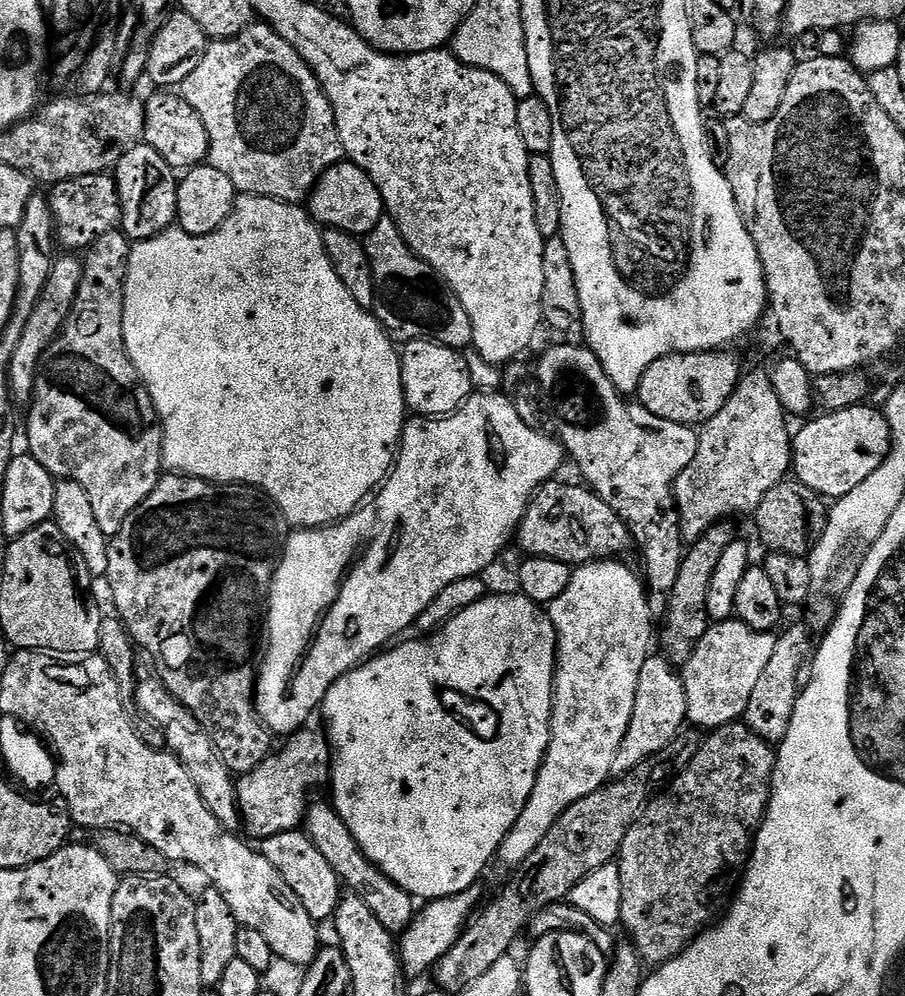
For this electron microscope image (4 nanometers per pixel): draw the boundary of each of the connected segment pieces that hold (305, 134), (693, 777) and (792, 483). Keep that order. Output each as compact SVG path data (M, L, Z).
M253 22L248 25L246 30L242 30L242 34L238 34L234 38L209 43L202 62L198 62L198 66L194 66L194 74L190 74L190 78L186 78L178 85L178 92L198 114L198 118L202 118L202 126L206 126L206 134L208 135L207 163L212 165L215 170L226 174L233 186L236 187L237 193L246 196L265 196L287 204L300 204L307 201L312 187L320 181L320 176L326 174L326 170L330 170L330 166L339 164L345 159L342 138L338 134L338 126L334 122L334 110L330 106L316 75L306 66L306 62L302 62L298 50L294 50L294 46L290 46L290 42L282 39L268 24Z
M743 722L711 729L701 739L698 754L694 754L694 758L690 758L690 766L686 766L686 770L682 770L682 774L674 777L671 784L667 785L663 790L657 791L656 795L648 801L648 805L644 807L639 820L632 825L631 830L626 834L626 838L622 838L622 846L618 857L620 873L622 874L620 924L623 927L628 927L627 939L636 948L637 954L644 959L645 965L659 966L668 960L673 960L678 953L687 948L700 935L703 929L709 927L725 911L730 900L730 896L724 893L728 888L728 879L736 871L737 875L747 865L748 858L752 855L756 832L760 828L760 823L764 821L764 815L768 809L768 800L772 797L772 775L776 769L776 754L777 749L773 745L766 743L758 734L754 734L754 730L750 730L747 724Z
M785 478L756 507L756 532L769 553L807 557L813 543L819 540L828 521L829 505L810 486L795 478Z

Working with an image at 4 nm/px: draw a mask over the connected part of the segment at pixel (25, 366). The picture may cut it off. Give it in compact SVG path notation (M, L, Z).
M64 254L64 257L62 256L52 261L46 290L42 290L40 301L34 306L34 314L30 314L30 322L26 322L26 326L22 330L22 340L18 342L18 348L14 350L14 358L10 362L8 385L12 391L13 401L20 406L27 405L31 401L34 382L36 381L36 367L40 364L42 354L59 336L78 294L84 265L77 257L76 260L72 257L75 255Z

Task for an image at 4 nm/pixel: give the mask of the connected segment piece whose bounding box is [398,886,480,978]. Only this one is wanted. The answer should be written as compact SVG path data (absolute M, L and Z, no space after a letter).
M473 886L462 894L454 894L441 900L429 900L417 911L398 940L400 963L405 977L420 976L427 968L428 971L435 969L440 959L452 949L454 942L458 942L477 911L476 903L480 900L478 889L479 887Z

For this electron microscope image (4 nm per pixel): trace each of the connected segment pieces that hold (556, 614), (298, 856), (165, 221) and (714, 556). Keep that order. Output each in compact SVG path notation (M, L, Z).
M613 558L611 560L596 560L593 564L579 565L573 571L570 586L566 586L566 590L562 594L558 594L558 598L554 598L552 604L547 605L548 617L552 619L552 625L556 631L556 683L552 693L550 742L548 743L548 753L544 755L544 761L541 762L536 775L536 785L532 791L532 797L528 799L528 805L524 807L522 814L518 814L518 822L514 822L512 830L506 834L506 838L500 843L499 850L496 851L495 863L501 864L502 867L509 868L509 870L520 868L522 862L526 862L526 858L530 858L530 854L534 854L534 850L538 850L538 842L542 842L542 838L546 838L546 834L550 834L554 822L558 822L558 818L562 818L562 814L566 814L566 810L570 810L570 806L574 806L574 802L582 802L582 798L586 798L586 794L594 794L594 790L598 790L603 784L607 784L609 780L613 779L614 758L618 758L618 746L622 746L622 738L626 738L626 730L630 726L630 718L634 714L634 698L638 694L638 674L642 670L642 666L646 666L649 655L653 651L652 640L654 644L654 632L652 636L654 617L650 614L645 581L641 579L638 572L638 577L636 577L635 570L627 568L623 564L624 562L623 559Z
M297 830L274 834L270 838L259 841L258 850L264 855L266 862L270 862L270 866L274 866L278 874L282 874L282 882L286 882L290 890L294 890L298 902L302 902L306 914L310 914L312 920L331 921L335 917L336 908L342 899L342 885L338 874L334 874L330 862L326 862L322 850L314 846L307 831Z
M137 142L116 163L114 169L116 190L120 199L119 231L129 241L149 240L173 227L176 221L177 173L150 145Z
M721 522L706 530L702 538L691 541L687 545L682 562L682 570L678 570L678 578L674 582L674 590L668 598L668 613L664 617L666 626L658 640L662 642L661 651L673 665L682 666L693 656L698 642L705 636L706 630L711 625L708 611L706 610L706 597L710 595L710 581L714 578L714 570L718 561L730 542L738 539L738 532L731 528L731 523Z

